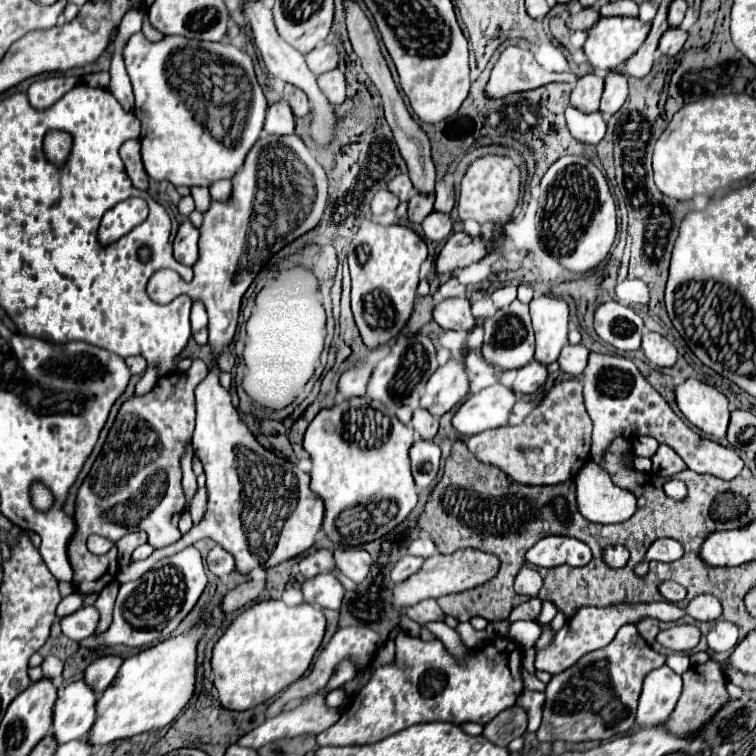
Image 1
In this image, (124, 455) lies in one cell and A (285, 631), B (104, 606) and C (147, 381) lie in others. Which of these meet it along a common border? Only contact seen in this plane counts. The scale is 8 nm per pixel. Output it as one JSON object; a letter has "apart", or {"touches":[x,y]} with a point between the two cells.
{"A":"apart","B":{"touches":[101,589]},"C":{"touches":[148,391]}}

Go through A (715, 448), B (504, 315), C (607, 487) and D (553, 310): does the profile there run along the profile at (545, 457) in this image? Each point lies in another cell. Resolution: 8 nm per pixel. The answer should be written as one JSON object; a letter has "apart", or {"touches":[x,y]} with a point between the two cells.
{"A":{"touches":[586,411]},"B":"apart","C":{"touches":[580,468]},"D":"apart"}

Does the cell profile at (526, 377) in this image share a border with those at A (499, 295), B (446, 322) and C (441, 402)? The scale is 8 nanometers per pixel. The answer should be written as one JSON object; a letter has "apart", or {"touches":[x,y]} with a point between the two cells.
{"A":"apart","B":"apart","C":"apart"}

